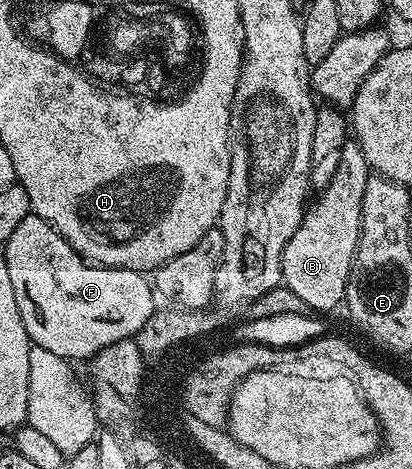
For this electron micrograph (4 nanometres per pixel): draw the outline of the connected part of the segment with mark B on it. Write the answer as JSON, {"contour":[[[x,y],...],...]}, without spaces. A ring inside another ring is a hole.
{"contour":[[[350,139],[342,147],[342,159],[338,159],[334,177],[324,189],[319,190],[320,202],[305,208],[300,226],[282,251],[283,284],[305,303],[310,303],[314,311],[332,309],[344,301],[352,260],[356,258],[362,227],[362,195],[366,195],[369,176],[362,147]]]}

